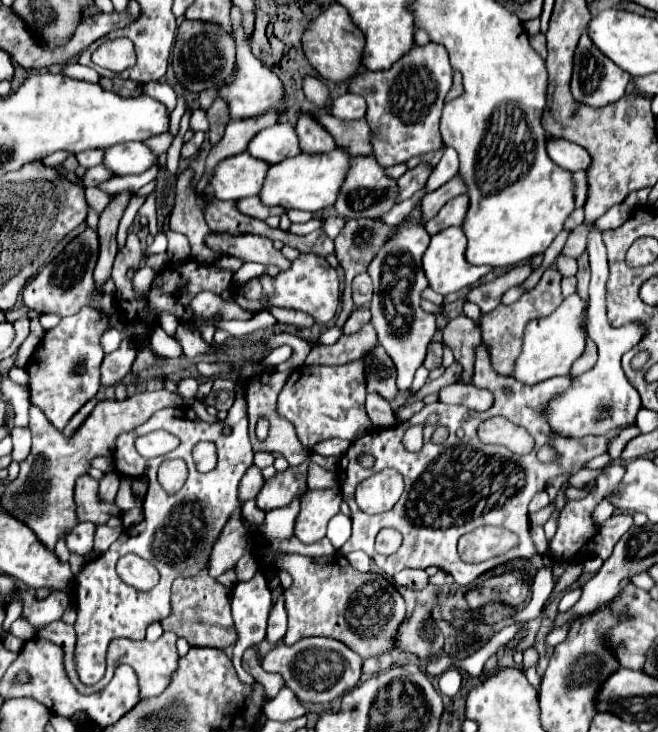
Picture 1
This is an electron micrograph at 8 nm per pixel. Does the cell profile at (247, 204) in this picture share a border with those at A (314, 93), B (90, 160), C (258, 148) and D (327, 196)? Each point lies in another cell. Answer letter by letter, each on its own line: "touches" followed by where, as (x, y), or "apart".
A: apart
B: apart
C: apart
D: touches (270, 206)

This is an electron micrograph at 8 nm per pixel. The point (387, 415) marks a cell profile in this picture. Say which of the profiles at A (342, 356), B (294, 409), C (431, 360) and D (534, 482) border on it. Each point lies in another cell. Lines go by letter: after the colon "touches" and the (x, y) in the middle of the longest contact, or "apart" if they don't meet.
A: apart
B: touches (366, 412)
C: apart
D: touches (383, 427)

